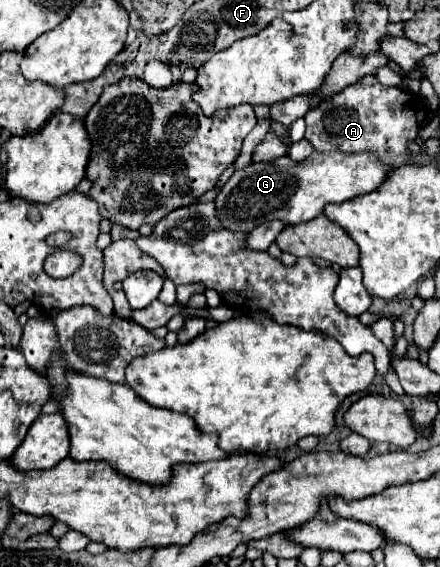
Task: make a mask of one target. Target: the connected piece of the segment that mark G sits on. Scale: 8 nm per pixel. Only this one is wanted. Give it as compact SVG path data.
M313 152L303 162L293 162L289 156L283 156L273 162L251 162L241 170L235 170L233 176L215 196L215 216L221 220L223 228L231 232L249 232L255 226L261 226L269 220L281 220L283 224L299 224L317 218L327 204L345 202L355 196L373 192L385 178L389 168L381 166L371 152L363 154L345 154L345 152Z

